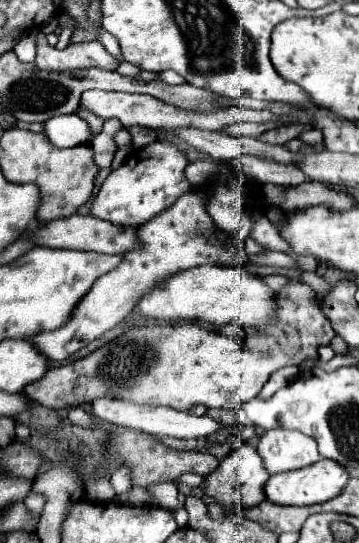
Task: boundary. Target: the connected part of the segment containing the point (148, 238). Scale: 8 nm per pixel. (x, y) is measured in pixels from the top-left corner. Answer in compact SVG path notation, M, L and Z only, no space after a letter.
M198 190L186 192L186 196L180 196L172 208L166 212L160 212L154 220L142 224L138 228L138 240L140 246L128 254L124 254L124 260L118 268L110 270L108 274L100 276L92 288L82 296L82 300L76 304L76 308L70 314L70 320L56 330L40 330L36 332L30 342L32 346L46 356L48 360L60 362L80 350L82 346L90 344L94 338L104 334L106 330L114 328L118 322L122 322L138 302L138 296L150 292L158 280L172 276L172 272L182 272L188 268L204 266L204 264L220 264L220 266L244 266L248 262L248 254L244 252L244 242L250 234L252 220L242 212L242 226L234 236L232 246L224 246L220 242L210 242L210 232L218 230L212 222L212 218L206 214L206 194Z

